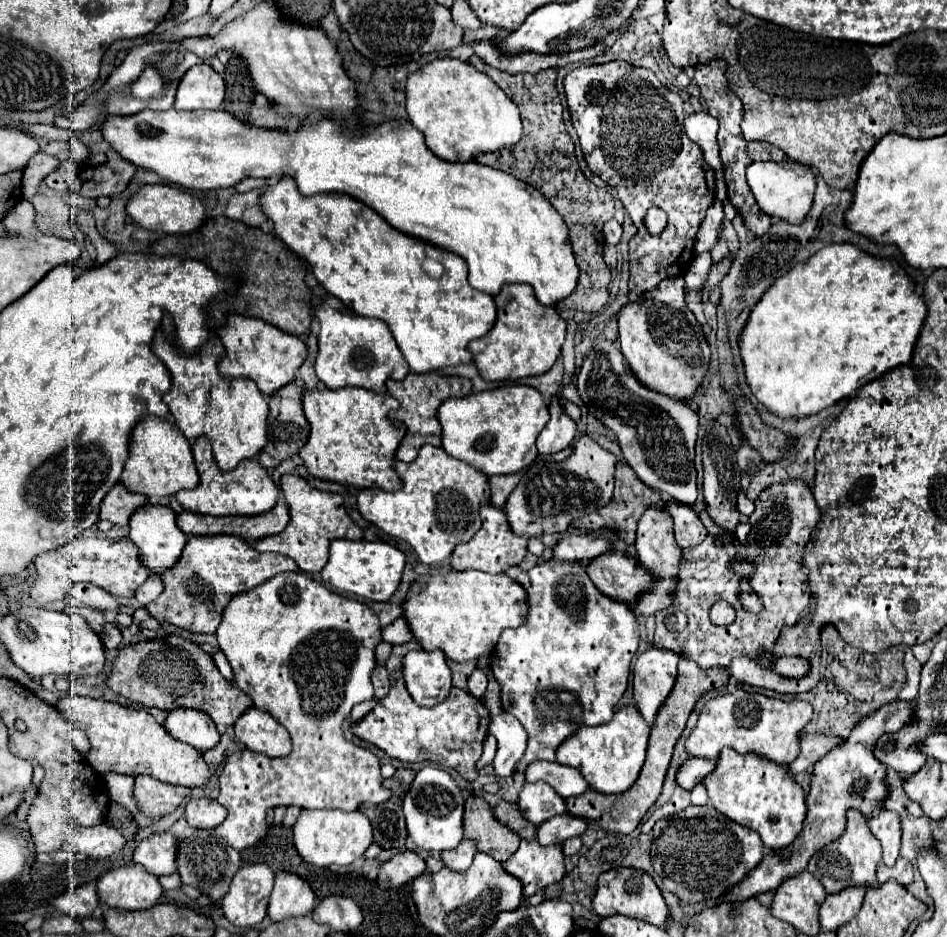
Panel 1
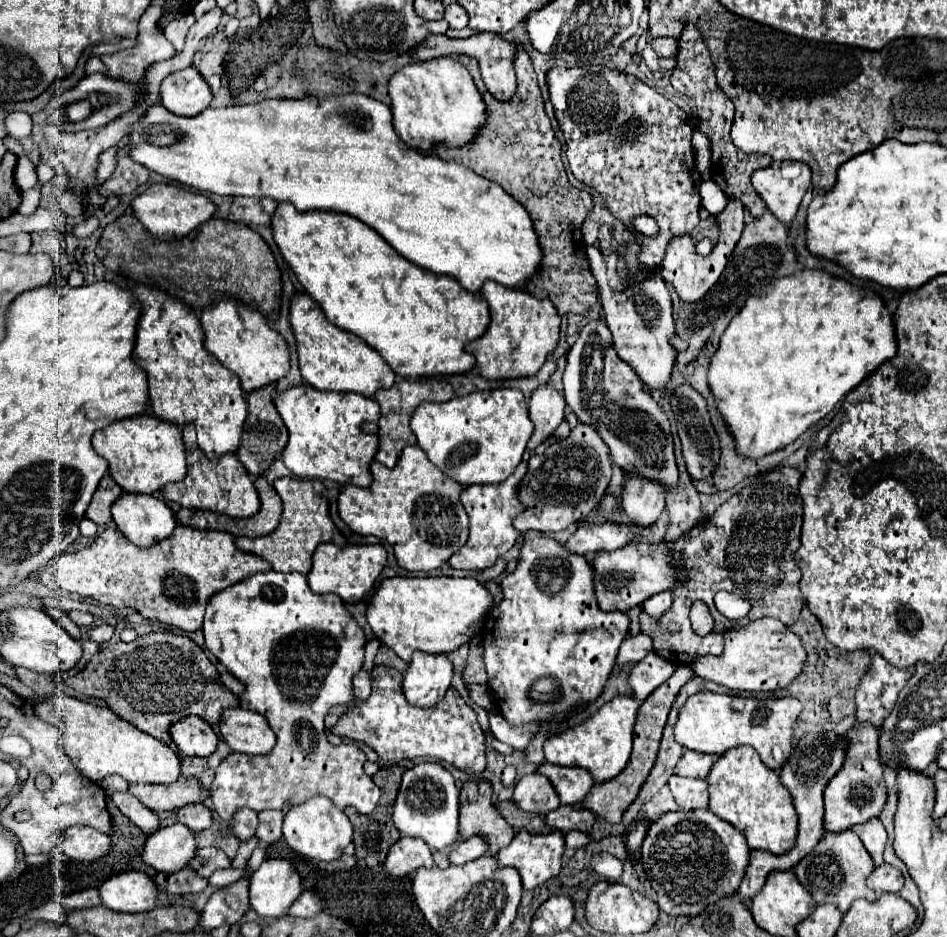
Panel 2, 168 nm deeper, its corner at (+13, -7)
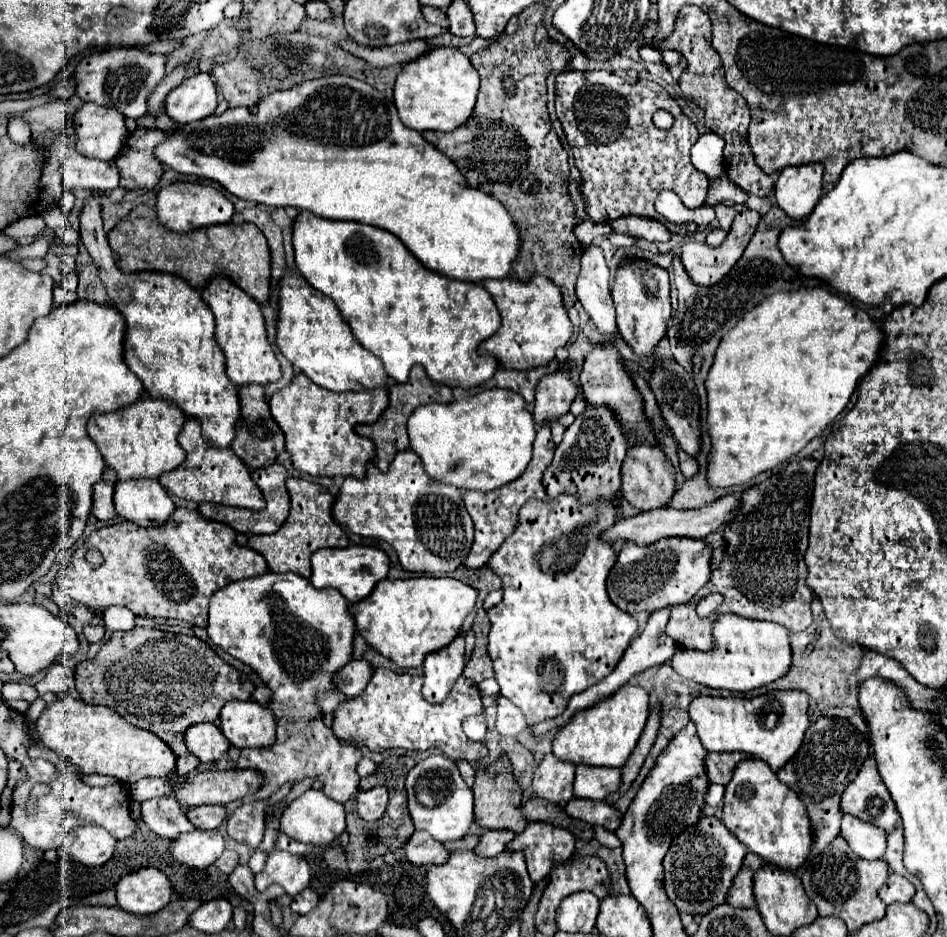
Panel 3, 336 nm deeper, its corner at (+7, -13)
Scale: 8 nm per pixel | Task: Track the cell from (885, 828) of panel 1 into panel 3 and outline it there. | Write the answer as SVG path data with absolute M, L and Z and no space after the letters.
M845 814L841 824L841 836L847 840L847 844L859 858L877 860L885 856L887 834L873 824L861 822L855 816Z

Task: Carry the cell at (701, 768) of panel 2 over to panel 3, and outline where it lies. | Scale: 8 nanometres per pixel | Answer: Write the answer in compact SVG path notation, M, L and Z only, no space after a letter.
M709 752L705 758L707 776L715 784L727 784L741 760L747 760L745 752Z

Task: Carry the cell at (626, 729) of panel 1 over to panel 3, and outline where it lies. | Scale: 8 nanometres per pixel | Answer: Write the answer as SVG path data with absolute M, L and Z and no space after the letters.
M625 684L621 692L613 692L609 700L601 700L601 704L581 710L579 716L573 716L573 720L565 724L565 728L559 728L559 732L553 738L553 754L577 766L587 764L587 766L621 768L627 762L629 754L633 752L647 718L649 718L649 692L641 686Z

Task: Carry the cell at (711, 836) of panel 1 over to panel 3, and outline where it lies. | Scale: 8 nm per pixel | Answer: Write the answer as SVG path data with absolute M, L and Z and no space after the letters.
M703 816L695 826L677 836L663 860L665 866L665 890L669 900L679 912L707 914L715 906L725 902L725 894L731 888L733 876L739 872L747 848L723 826L719 818Z

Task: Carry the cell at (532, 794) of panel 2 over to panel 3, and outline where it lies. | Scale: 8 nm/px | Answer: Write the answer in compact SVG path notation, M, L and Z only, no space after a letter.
M549 752L541 760L533 778L535 796L545 798L553 804L565 804L573 798L573 778L575 778L575 764L557 760Z

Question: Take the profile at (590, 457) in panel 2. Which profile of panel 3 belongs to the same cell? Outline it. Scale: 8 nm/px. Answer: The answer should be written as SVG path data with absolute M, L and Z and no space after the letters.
M587 406L581 416L565 430L561 444L555 450L555 458L551 466L545 470L543 484L549 492L549 498L559 496L561 492L577 494L583 504L595 502L599 498L611 498L621 488L619 470L621 462L627 454L629 438L625 436L619 420L613 418L609 406Z

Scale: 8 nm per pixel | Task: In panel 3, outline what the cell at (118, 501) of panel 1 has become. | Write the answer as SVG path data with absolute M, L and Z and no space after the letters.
M105 468L101 482L93 486L93 508L91 512L99 518L99 520L111 520L115 518L115 506L113 506L113 488L117 482L117 474L113 472L113 468Z

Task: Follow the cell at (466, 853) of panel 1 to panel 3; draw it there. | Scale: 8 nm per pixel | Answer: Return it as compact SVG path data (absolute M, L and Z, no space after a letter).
M487 830L481 836L481 842L477 844L477 854L479 856L497 856L505 850L505 846L513 840L513 832L511 830Z

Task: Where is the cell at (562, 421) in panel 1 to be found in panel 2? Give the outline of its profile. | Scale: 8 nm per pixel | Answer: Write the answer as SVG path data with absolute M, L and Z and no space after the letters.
M539 386L531 400L529 400L529 418L535 426L535 432L527 444L527 448L533 452L537 446L541 446L545 440L549 440L555 432L555 428L561 424L565 416L565 398L551 386Z

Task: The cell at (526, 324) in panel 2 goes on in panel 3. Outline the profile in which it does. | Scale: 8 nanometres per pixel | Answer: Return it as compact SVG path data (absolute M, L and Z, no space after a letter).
M533 276L527 282L521 282L517 278L501 278L485 280L483 286L495 300L503 318L499 332L487 338L483 342L483 348L485 352L495 354L501 366L529 370L547 364L549 360L553 360L555 350L563 348L569 342L573 334L573 324L563 306L561 292L551 280L545 280L543 276Z

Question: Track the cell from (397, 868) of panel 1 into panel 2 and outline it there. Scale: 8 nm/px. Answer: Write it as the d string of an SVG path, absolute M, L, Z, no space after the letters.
M399 838L383 864L383 872L387 876L393 878L401 878L407 876L419 868L427 868L433 866L433 858L431 858L431 850L425 846L425 842L421 842L419 838Z

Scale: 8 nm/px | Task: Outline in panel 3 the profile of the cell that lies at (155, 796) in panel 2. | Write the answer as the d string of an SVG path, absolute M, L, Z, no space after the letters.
M233 768L223 772L195 774L173 794L183 808L191 808L203 804L229 804L235 800L243 800L245 796L257 792L259 786L261 772Z

